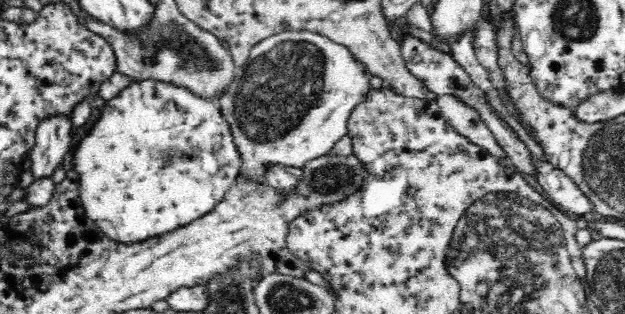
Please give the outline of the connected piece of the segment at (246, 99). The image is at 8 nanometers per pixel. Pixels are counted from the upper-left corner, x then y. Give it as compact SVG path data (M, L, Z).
M288 30L263 39L236 70L232 85L220 100L223 116L231 125L241 153L241 173L262 180L262 163L282 163L299 168L304 161L328 153L349 133L351 113L368 101L371 91L378 85L368 66L348 46L315 30Z

